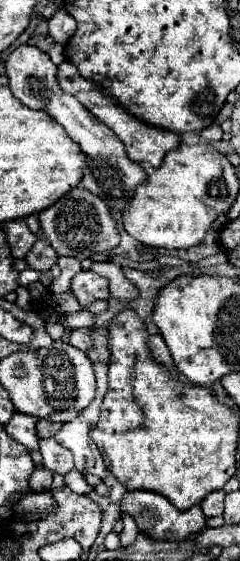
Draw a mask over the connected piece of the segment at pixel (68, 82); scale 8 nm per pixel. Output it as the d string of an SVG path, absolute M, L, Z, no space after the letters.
M62 61L62 65L58 65L58 83L60 83L60 87L62 87L64 93L74 95L94 117L98 117L98 121L102 121L104 125L108 125L118 135L118 139L124 143L126 153L128 153L128 157L132 161L136 161L136 163L148 161L148 163L152 163L152 167L158 167L162 163L164 155L180 145L178 133L172 133L172 131L166 131L166 129L158 129L158 127L146 125L140 119L128 115L128 111L124 111L114 99L106 97L104 91L96 83L92 83L90 79L80 77L78 69L74 69L74 65L70 61Z

